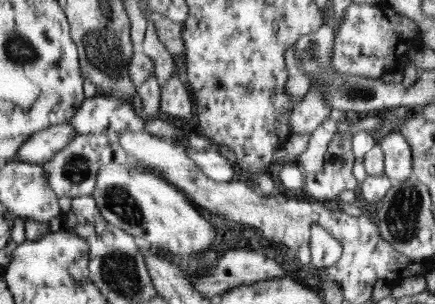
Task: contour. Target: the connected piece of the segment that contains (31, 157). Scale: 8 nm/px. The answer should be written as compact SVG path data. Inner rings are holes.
M69 123L49 126L48 129L39 131L27 139L17 151L16 159L33 165L42 165L53 158L53 155L61 152L76 135L79 134Z

